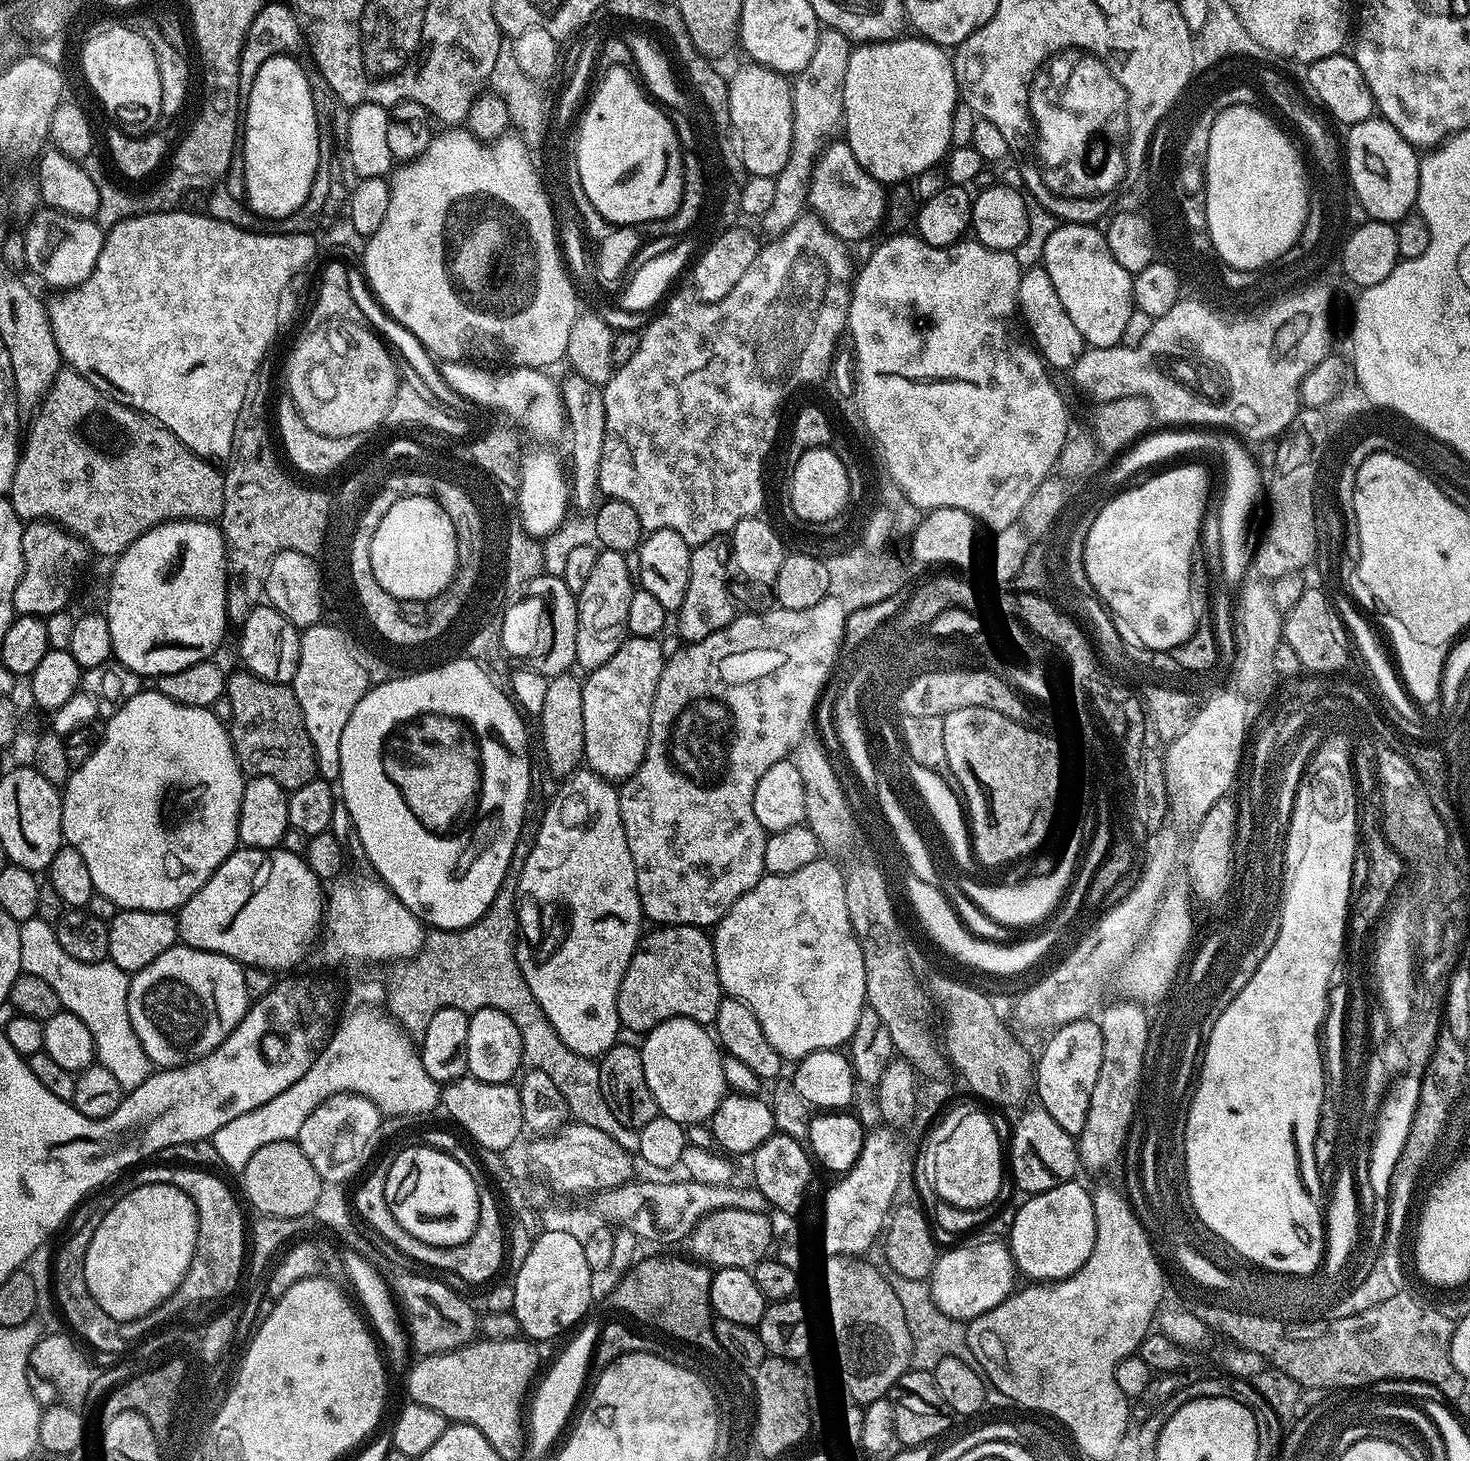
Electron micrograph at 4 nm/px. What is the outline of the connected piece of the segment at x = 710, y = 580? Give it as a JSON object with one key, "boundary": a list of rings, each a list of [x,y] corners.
{"boundary":[[[720,538],[697,544],[692,548],[686,598],[678,613],[681,641],[695,642],[706,638],[719,628],[725,628],[734,619],[732,600],[728,597],[728,584],[724,581],[724,563],[727,565],[729,560],[729,545]]]}

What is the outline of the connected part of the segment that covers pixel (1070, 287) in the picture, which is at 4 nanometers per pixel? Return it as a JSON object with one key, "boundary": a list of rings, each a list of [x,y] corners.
{"boundary":[[[1061,223],[1054,230],[1054,234],[1050,234],[1050,238],[1046,238],[1042,266],[1050,274],[1050,282],[1054,282],[1054,291],[1058,293],[1062,306],[1066,306],[1066,314],[1070,314],[1070,319],[1074,322],[1078,334],[1082,334],[1085,345],[1088,348],[1117,347],[1124,339],[1126,322],[1130,322],[1130,314],[1134,311],[1133,273],[1118,266],[1118,258],[1114,258],[1114,254],[1110,254],[1107,235],[1099,233],[1092,224]]]}

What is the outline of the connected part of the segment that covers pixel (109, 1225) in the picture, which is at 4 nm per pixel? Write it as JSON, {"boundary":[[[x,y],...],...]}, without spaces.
{"boundary":[[[147,1184],[127,1191],[98,1222],[84,1259],[86,1286],[94,1302],[117,1322],[150,1315],[178,1290],[195,1256],[198,1234],[194,1202],[174,1185]]]}

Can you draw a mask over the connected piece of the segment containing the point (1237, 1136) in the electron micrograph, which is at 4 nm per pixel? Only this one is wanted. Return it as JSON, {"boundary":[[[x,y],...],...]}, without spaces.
{"boundary":[[[1332,738],[1327,741],[1324,750],[1319,750],[1312,755],[1311,763],[1301,778],[1300,788],[1297,790],[1296,801],[1293,802],[1292,817],[1289,820],[1288,835],[1284,842],[1284,871],[1283,871],[1283,887],[1282,887],[1282,903],[1280,906],[1281,912],[1281,929],[1278,930],[1277,941],[1270,948],[1270,952],[1263,958],[1262,964],[1258,966],[1258,970],[1254,971],[1253,977],[1250,978],[1246,986],[1242,987],[1241,992],[1222,1012],[1222,1018],[1219,1019],[1216,1032],[1212,1035],[1212,1045],[1208,1051],[1207,1071],[1204,1071],[1203,1087],[1200,1087],[1199,1096],[1196,1098],[1195,1107],[1192,1108],[1191,1124],[1188,1130],[1188,1158],[1183,1165],[1188,1171],[1188,1193],[1192,1199],[1192,1208],[1199,1208],[1204,1220],[1216,1228],[1217,1232],[1221,1232],[1231,1240],[1232,1244],[1240,1248],[1242,1252],[1246,1252],[1248,1256],[1256,1257],[1256,1260],[1264,1261],[1264,1264],[1269,1264],[1274,1268],[1292,1269],[1295,1272],[1304,1272],[1312,1268],[1316,1264],[1316,1258],[1323,1255],[1325,1251],[1325,1213],[1322,1211],[1322,1202],[1320,1206],[1320,1172],[1321,1165],[1317,1164],[1314,1158],[1314,1146],[1316,1145],[1316,1110],[1320,1102],[1320,1072],[1325,1068],[1325,1057],[1322,1055],[1322,1025],[1325,1023],[1325,1015],[1328,1011],[1328,993],[1329,989],[1334,984],[1332,975],[1336,972],[1336,963],[1340,960],[1340,955],[1346,952],[1346,921],[1349,919],[1349,901],[1353,899],[1352,893],[1352,863],[1356,860],[1356,788],[1352,785],[1352,772],[1348,767],[1351,766],[1352,760],[1347,756],[1346,752],[1350,750],[1350,744],[1344,738]]]}

